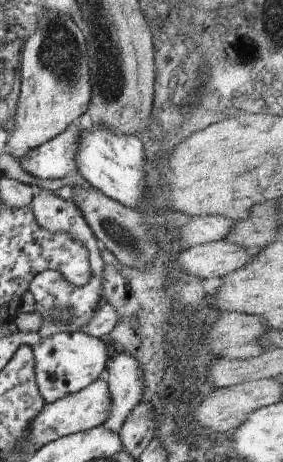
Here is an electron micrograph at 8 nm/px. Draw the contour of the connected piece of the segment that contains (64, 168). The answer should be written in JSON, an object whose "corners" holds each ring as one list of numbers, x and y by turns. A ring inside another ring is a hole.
{"corners":[[74,125,45,145,25,154,24,158,19,159,19,163,26,173,35,177,61,179,76,169,77,144,79,144,79,127]]}

